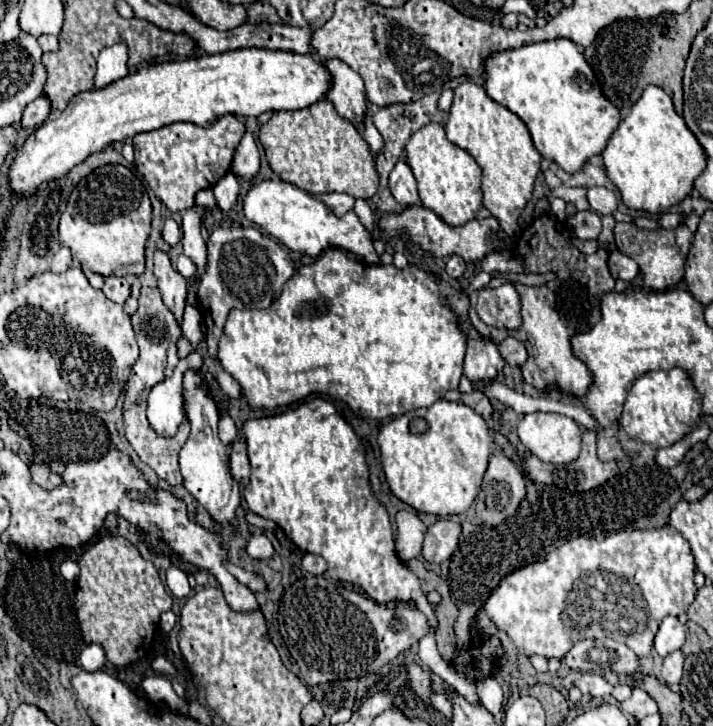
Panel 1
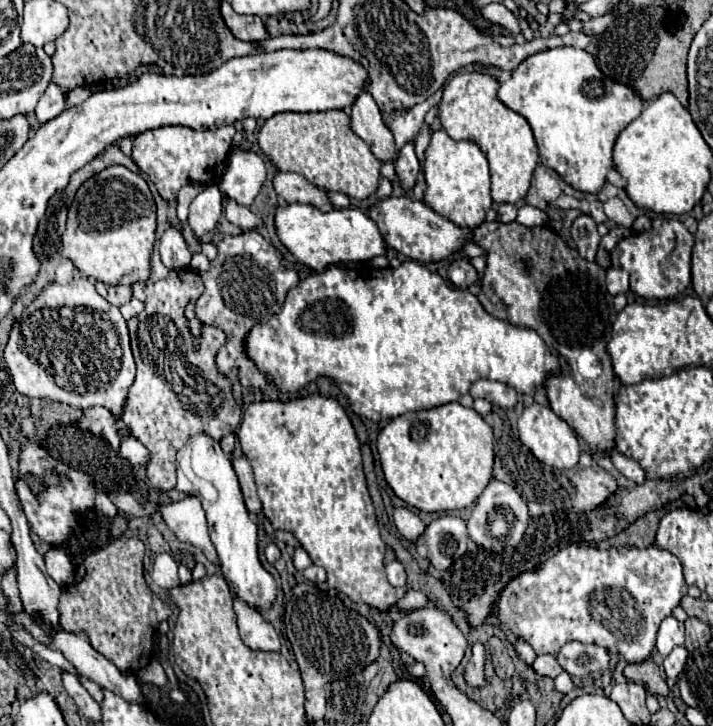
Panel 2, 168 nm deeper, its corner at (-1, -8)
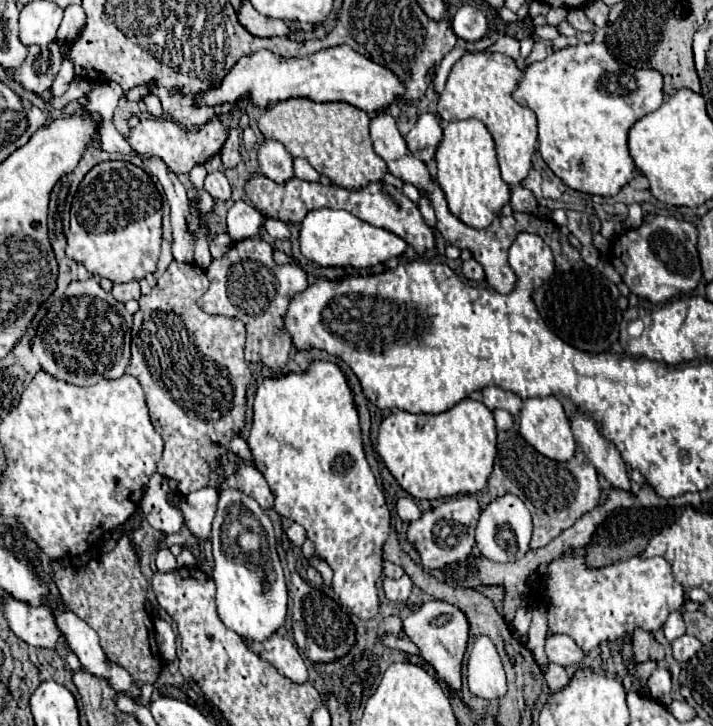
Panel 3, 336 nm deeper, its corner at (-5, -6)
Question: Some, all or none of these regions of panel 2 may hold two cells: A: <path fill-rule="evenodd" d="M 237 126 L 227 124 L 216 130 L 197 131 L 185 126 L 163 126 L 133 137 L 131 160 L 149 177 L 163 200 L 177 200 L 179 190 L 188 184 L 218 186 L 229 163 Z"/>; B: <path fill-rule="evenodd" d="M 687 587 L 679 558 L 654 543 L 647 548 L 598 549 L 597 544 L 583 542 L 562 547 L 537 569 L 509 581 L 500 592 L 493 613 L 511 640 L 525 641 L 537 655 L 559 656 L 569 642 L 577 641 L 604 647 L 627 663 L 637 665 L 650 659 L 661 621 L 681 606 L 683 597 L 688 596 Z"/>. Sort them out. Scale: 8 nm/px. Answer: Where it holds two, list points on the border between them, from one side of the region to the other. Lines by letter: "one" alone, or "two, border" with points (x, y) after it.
A: one
B: one

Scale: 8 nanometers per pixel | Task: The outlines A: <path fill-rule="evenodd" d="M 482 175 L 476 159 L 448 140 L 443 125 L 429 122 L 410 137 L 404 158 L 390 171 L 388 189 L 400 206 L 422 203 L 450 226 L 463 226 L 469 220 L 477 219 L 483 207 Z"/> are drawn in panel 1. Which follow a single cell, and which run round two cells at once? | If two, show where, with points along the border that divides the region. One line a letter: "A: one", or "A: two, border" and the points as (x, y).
A: two, border (404, 157), (416, 182), (420, 202)

